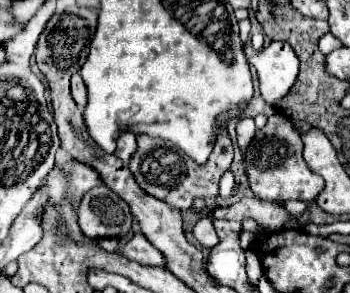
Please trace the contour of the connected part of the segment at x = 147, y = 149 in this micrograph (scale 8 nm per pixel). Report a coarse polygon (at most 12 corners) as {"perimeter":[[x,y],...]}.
{"perimeter":[[220,127],[208,163],[138,135],[130,167],[148,195],[180,211],[218,195],[234,151]]}

